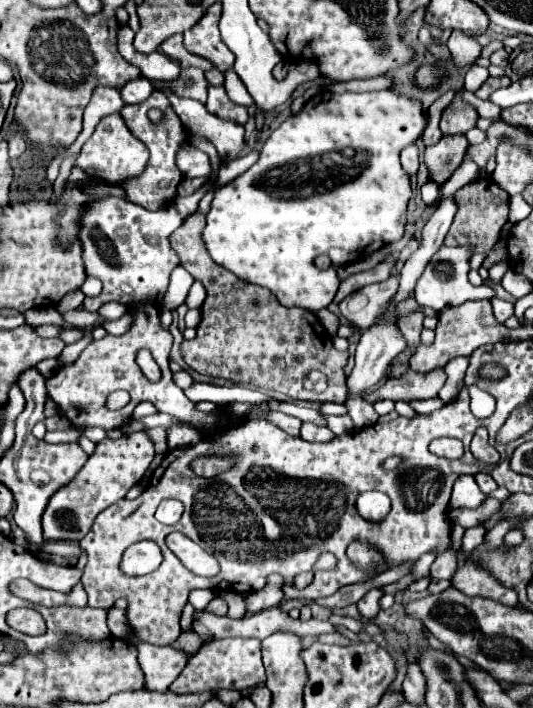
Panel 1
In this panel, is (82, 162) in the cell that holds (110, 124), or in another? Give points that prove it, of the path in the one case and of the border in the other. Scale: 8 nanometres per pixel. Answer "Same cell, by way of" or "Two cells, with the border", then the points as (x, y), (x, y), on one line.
Same cell, by way of (112, 150)

